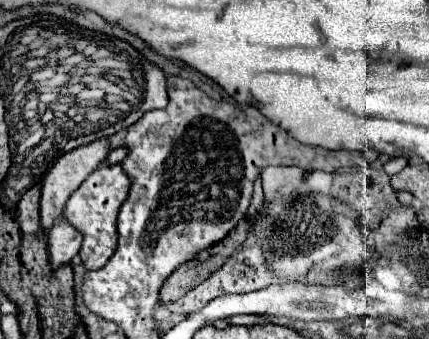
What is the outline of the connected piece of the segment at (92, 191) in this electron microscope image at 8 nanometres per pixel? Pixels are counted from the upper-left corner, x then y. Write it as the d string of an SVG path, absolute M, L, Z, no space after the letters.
M101 164L71 194L63 216L83 234L83 246L81 246L79 256L87 270L103 268L107 260L113 256L117 248L117 214L129 194L131 182L133 180L123 172L121 164L113 164L113 166Z

